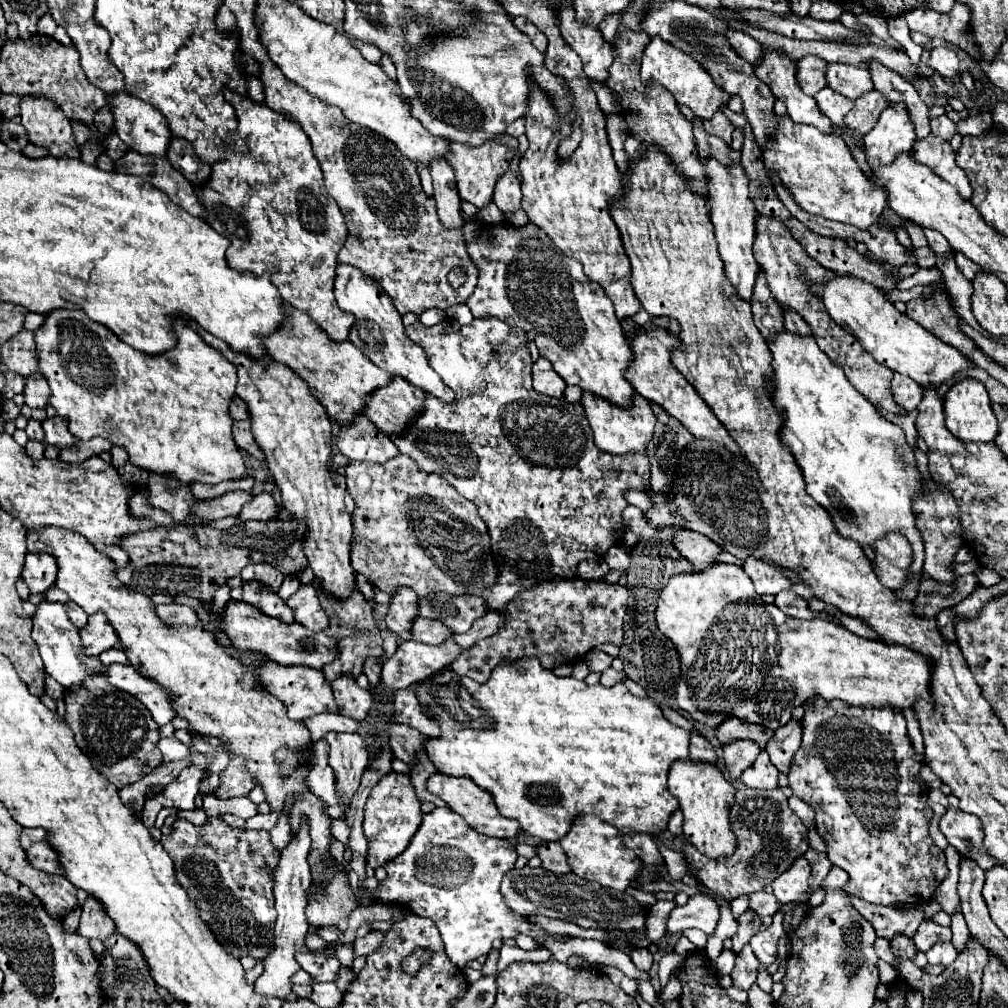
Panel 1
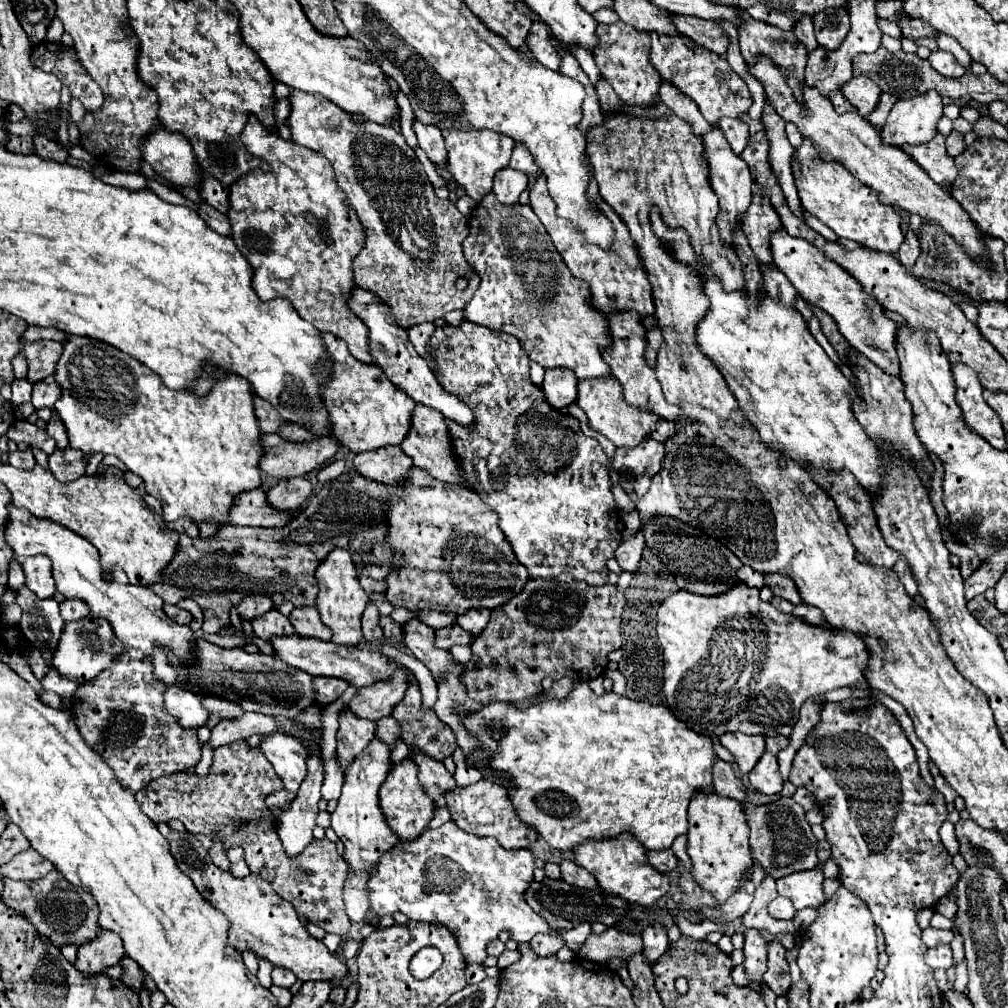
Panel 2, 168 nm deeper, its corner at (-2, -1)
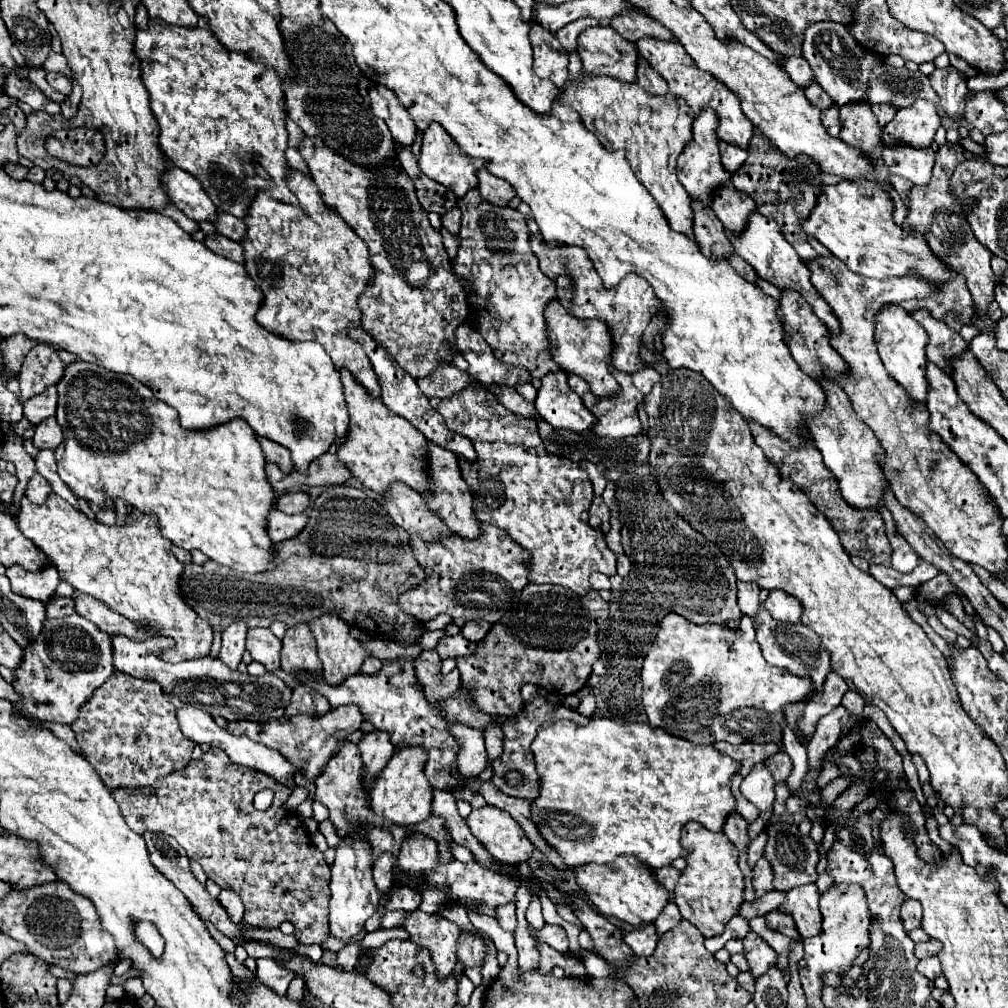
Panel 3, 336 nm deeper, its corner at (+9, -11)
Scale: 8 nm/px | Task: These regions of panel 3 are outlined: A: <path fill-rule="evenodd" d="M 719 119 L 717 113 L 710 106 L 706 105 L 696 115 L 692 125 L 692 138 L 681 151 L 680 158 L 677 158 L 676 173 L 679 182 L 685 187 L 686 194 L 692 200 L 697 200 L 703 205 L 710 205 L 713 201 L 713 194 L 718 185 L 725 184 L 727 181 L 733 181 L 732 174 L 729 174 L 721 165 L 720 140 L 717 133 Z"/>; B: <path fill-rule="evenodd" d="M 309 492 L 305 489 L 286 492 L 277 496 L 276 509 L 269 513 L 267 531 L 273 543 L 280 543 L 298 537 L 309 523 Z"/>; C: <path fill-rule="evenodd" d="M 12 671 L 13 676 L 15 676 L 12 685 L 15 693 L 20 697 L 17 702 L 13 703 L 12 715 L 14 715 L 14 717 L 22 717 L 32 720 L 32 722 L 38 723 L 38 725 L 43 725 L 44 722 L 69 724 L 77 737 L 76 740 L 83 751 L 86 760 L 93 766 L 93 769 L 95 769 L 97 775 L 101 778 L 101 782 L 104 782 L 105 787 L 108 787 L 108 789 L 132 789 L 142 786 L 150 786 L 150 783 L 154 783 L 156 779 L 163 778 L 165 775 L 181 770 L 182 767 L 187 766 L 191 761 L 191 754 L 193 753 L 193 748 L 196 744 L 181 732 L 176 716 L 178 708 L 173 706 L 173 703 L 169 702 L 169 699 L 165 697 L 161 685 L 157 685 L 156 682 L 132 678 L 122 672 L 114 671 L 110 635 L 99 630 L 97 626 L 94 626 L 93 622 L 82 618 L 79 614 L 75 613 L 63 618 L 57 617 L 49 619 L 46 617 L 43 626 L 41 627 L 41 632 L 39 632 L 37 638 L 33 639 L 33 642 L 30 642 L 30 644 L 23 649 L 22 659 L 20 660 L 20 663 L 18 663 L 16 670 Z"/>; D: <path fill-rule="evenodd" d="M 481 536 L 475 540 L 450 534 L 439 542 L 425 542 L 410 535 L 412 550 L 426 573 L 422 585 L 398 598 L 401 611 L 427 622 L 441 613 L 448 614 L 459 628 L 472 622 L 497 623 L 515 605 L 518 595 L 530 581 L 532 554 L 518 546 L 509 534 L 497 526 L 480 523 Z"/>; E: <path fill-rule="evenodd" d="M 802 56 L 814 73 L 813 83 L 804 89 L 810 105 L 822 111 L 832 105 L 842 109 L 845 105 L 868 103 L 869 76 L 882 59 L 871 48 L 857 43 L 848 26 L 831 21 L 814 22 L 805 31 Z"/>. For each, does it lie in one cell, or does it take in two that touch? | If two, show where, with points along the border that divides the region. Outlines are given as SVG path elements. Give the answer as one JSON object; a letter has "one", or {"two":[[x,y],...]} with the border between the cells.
{"A":"one","B":{"two":[[275,509],[289,514],[306,512]]},"C":{"two":[[114,671],[80,708],[78,716],[70,725]]},"D":"one","E":{"two":[[814,81],[827,94],[832,104]]}}

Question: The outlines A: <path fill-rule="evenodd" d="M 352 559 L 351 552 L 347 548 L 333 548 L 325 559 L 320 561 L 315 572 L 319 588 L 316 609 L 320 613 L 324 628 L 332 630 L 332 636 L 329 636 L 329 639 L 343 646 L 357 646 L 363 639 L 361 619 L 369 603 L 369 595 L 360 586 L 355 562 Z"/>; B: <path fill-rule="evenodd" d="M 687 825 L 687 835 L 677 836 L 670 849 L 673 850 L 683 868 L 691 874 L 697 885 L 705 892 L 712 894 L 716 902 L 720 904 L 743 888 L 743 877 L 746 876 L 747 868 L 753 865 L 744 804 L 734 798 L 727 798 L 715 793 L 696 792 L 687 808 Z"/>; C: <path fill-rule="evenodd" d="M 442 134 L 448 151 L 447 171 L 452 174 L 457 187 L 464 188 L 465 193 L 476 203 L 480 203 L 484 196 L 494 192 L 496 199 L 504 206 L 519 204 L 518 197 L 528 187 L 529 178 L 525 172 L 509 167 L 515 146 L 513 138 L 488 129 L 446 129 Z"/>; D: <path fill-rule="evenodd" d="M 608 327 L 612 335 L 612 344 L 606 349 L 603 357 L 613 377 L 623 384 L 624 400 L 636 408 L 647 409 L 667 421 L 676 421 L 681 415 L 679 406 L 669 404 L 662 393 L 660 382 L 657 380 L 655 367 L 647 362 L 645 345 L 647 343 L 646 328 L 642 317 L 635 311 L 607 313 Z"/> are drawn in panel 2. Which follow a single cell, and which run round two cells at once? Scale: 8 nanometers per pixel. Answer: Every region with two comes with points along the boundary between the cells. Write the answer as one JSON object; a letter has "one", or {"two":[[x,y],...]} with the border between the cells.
{"A":"one","B":{"two":[[687,835],[686,851],[691,860],[691,873]]},"C":{"two":[[508,167],[503,167],[493,176],[493,191]]},"D":"one"}

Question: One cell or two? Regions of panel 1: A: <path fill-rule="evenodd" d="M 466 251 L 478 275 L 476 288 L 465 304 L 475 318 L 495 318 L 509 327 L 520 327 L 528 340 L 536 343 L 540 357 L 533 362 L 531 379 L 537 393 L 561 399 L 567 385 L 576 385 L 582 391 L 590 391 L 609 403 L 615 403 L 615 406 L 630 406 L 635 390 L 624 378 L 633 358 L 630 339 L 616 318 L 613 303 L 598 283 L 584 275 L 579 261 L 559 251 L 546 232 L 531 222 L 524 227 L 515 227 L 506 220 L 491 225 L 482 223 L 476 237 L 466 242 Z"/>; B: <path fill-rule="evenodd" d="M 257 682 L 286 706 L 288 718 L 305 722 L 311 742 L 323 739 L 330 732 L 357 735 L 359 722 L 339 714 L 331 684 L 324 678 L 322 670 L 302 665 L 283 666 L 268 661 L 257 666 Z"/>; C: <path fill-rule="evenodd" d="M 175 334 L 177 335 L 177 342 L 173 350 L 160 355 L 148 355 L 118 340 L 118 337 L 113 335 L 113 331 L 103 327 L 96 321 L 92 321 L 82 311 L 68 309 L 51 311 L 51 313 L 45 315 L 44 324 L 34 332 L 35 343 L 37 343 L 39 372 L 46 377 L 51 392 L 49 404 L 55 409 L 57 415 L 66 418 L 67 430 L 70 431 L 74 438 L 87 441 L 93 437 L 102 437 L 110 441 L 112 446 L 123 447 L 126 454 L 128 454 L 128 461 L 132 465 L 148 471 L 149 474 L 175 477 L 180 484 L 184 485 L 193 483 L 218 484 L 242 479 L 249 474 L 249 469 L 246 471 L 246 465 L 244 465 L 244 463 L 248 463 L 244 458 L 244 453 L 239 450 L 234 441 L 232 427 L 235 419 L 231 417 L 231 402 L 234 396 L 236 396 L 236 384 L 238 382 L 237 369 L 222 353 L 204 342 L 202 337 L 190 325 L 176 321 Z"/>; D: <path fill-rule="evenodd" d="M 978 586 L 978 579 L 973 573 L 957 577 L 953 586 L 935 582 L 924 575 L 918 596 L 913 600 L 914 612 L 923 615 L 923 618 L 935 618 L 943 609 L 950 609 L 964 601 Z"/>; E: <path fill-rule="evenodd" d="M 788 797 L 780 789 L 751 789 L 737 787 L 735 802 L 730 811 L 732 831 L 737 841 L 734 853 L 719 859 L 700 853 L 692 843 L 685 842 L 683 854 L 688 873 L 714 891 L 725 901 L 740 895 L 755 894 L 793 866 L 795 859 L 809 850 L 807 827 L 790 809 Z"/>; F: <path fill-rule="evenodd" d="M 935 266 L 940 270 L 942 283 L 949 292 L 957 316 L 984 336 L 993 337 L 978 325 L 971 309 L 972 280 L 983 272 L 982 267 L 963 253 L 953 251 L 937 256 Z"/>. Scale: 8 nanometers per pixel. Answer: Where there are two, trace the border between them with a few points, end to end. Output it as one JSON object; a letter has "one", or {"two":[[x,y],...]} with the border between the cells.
{"A":{"two":[[540,356],[543,356],[549,362],[555,372],[567,384]]},"B":{"two":[[338,714],[336,712],[320,712],[303,720]]},"C":"one","D":"one","E":"one","F":{"two":[[955,252],[953,256],[955,267],[971,281]]}}

